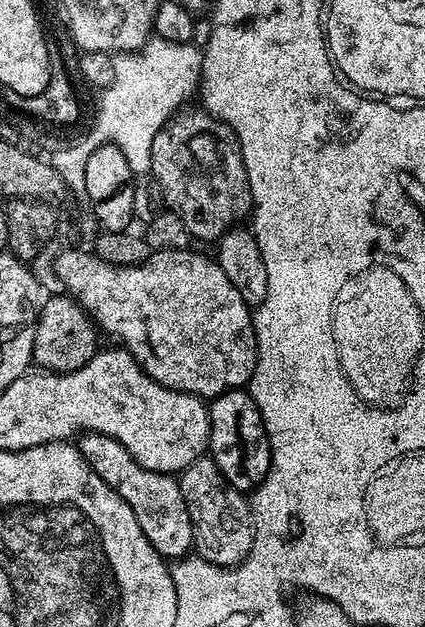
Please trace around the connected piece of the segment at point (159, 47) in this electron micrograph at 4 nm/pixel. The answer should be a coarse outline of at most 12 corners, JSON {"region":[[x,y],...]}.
{"region":[[152,36],[113,57],[87,139],[49,164],[81,181],[115,145],[132,174],[202,80],[204,52]]}

